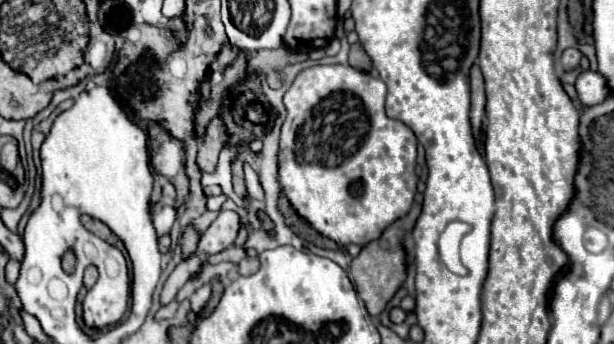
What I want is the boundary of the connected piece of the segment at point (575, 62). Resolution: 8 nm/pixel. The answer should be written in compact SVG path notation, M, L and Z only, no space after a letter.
M567 48L561 56L561 66L563 70L573 70L579 66L579 60L581 60L581 52L577 48Z

